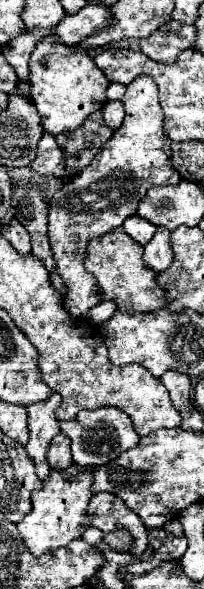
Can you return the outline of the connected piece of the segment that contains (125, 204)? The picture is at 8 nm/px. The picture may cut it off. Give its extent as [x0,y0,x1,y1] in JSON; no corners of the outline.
[48,76,182,316]

